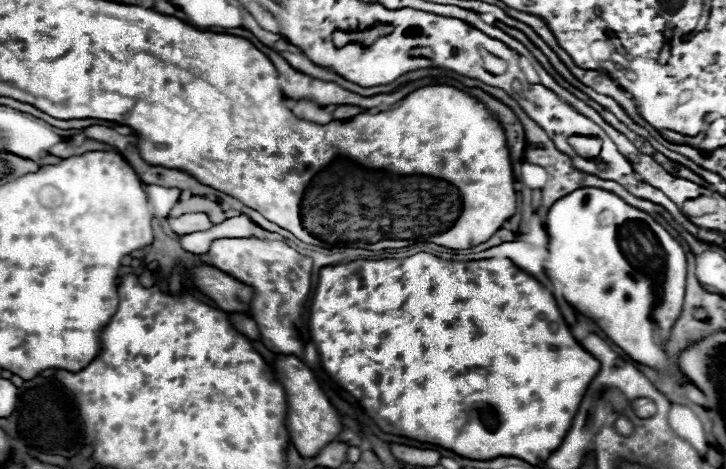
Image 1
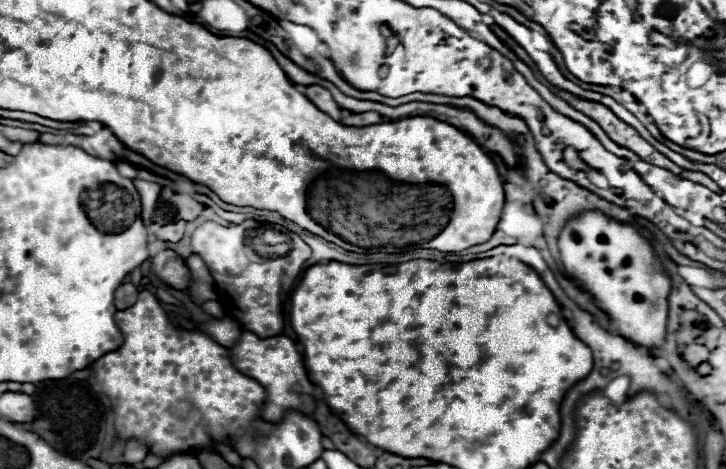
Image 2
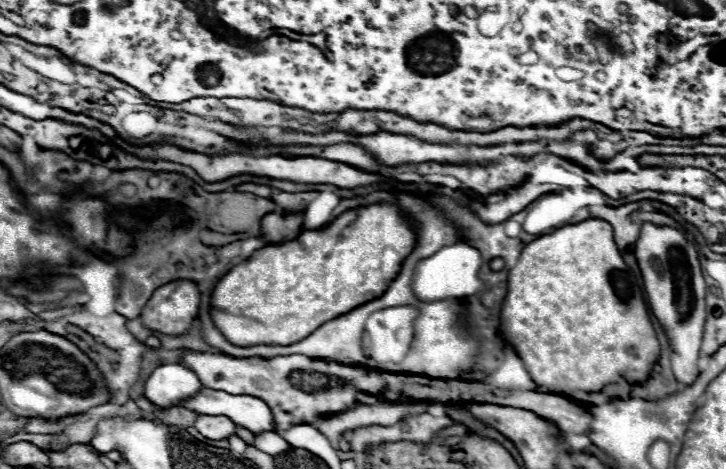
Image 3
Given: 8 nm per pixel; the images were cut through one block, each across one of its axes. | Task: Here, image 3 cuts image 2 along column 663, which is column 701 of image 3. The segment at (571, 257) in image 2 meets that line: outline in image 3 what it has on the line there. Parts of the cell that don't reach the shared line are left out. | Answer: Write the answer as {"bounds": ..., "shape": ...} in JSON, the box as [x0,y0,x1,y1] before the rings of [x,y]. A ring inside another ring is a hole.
{"bounds":[634,222,706,386],"shape":[[[644,222],[636,240],[634,254],[642,270],[642,280],[650,308],[670,342],[670,362],[674,376],[680,384],[690,386],[698,376],[696,362],[706,324],[706,282],[702,276],[696,246],[678,228]]]}

